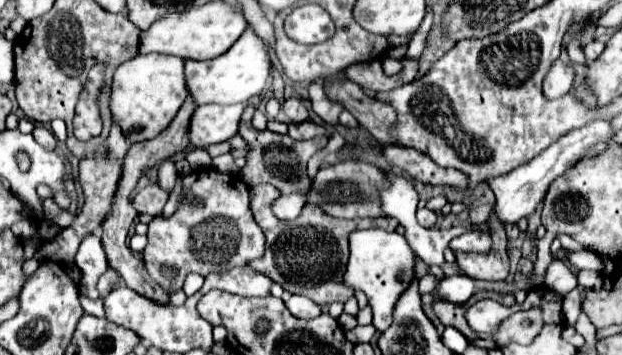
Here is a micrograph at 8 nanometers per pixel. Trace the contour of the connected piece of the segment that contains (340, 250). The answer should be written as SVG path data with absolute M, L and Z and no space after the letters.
M257 185L251 189L251 211L257 225L267 237L265 257L251 263L251 269L267 275L279 283L285 291L309 297L317 305L341 301L353 297L353 291L343 285L343 273L349 259L349 233L355 229L381 227L385 231L395 231L399 225L397 219L333 219L325 215L319 207L307 203L301 215L293 221L279 221L271 213L271 203L281 193L273 185Z

